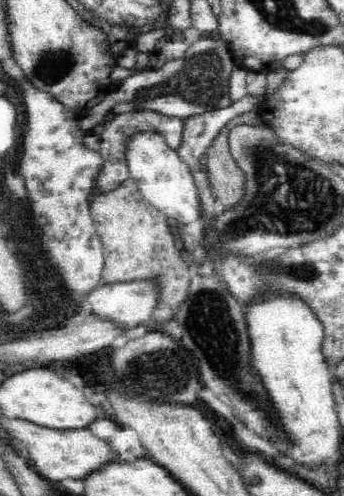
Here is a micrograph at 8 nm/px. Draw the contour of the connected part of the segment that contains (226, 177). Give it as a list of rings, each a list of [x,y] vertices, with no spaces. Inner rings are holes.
[[[254,111],[234,116],[234,119],[230,119],[228,125],[225,125],[212,140],[204,155],[207,180],[211,184],[212,195],[215,196],[215,205],[219,212],[235,206],[243,197],[245,190],[243,171],[231,156],[229,131],[234,126],[245,124],[255,126],[257,122],[259,119]]]

